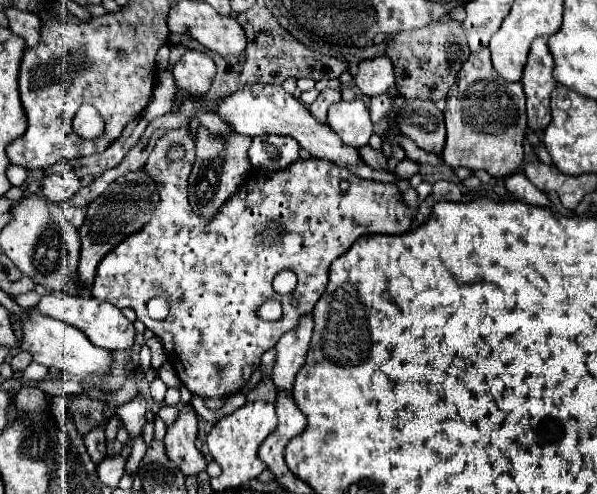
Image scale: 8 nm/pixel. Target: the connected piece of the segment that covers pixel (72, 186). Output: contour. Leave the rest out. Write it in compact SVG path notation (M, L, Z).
M73 171L45 175L43 183L41 183L43 195L55 203L65 203L69 197L73 197L77 193L79 187L81 187L81 181Z

